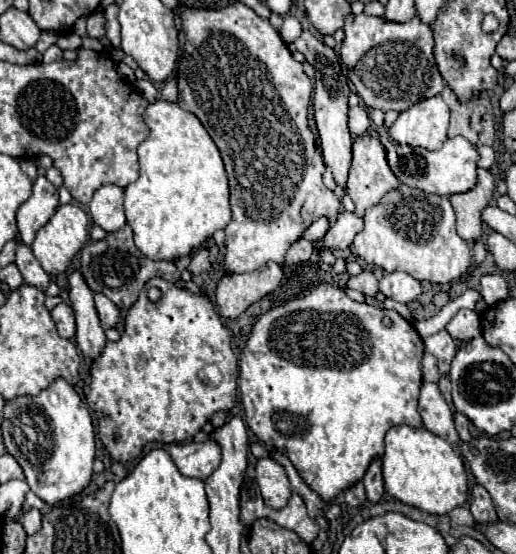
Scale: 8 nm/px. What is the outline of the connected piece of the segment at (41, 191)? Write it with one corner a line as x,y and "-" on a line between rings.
38,176
38,180
32,186
32,196
16,212
18,234
26,246
34,242
36,232
54,216
56,208
58,208
58,190
48,178

